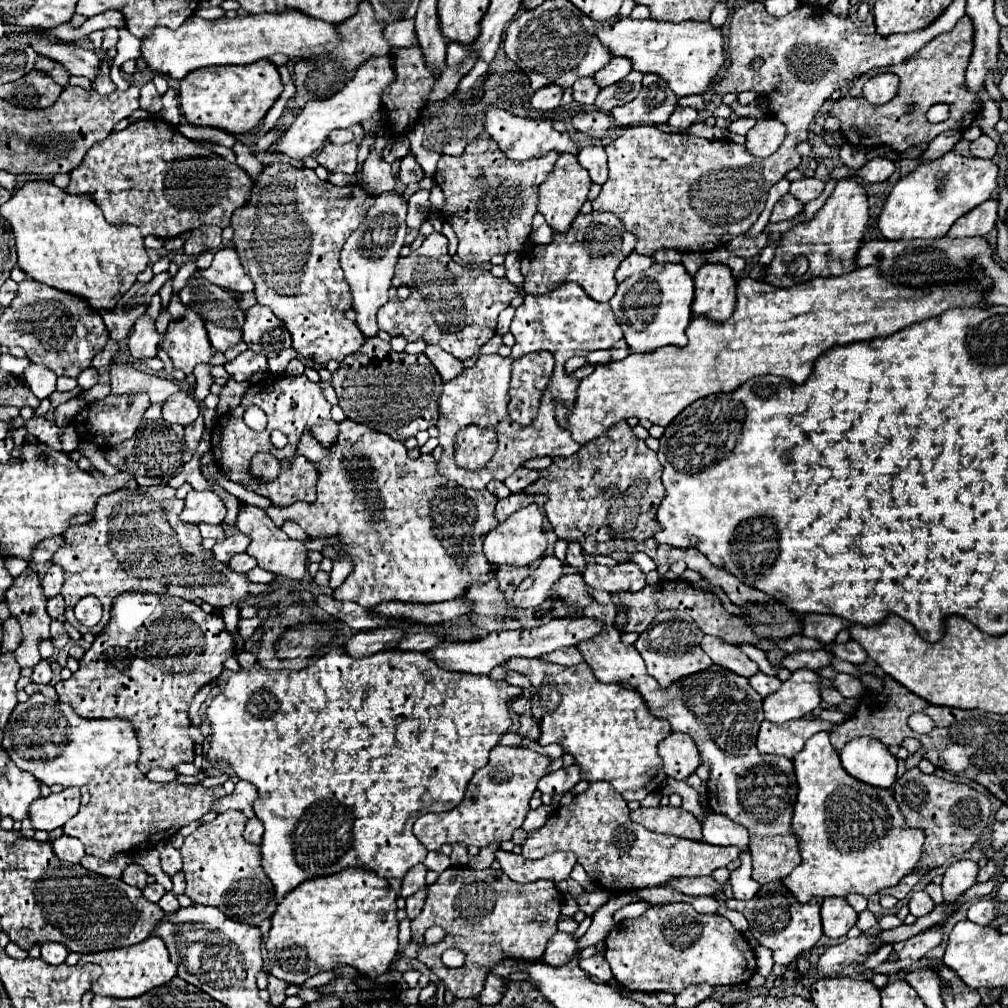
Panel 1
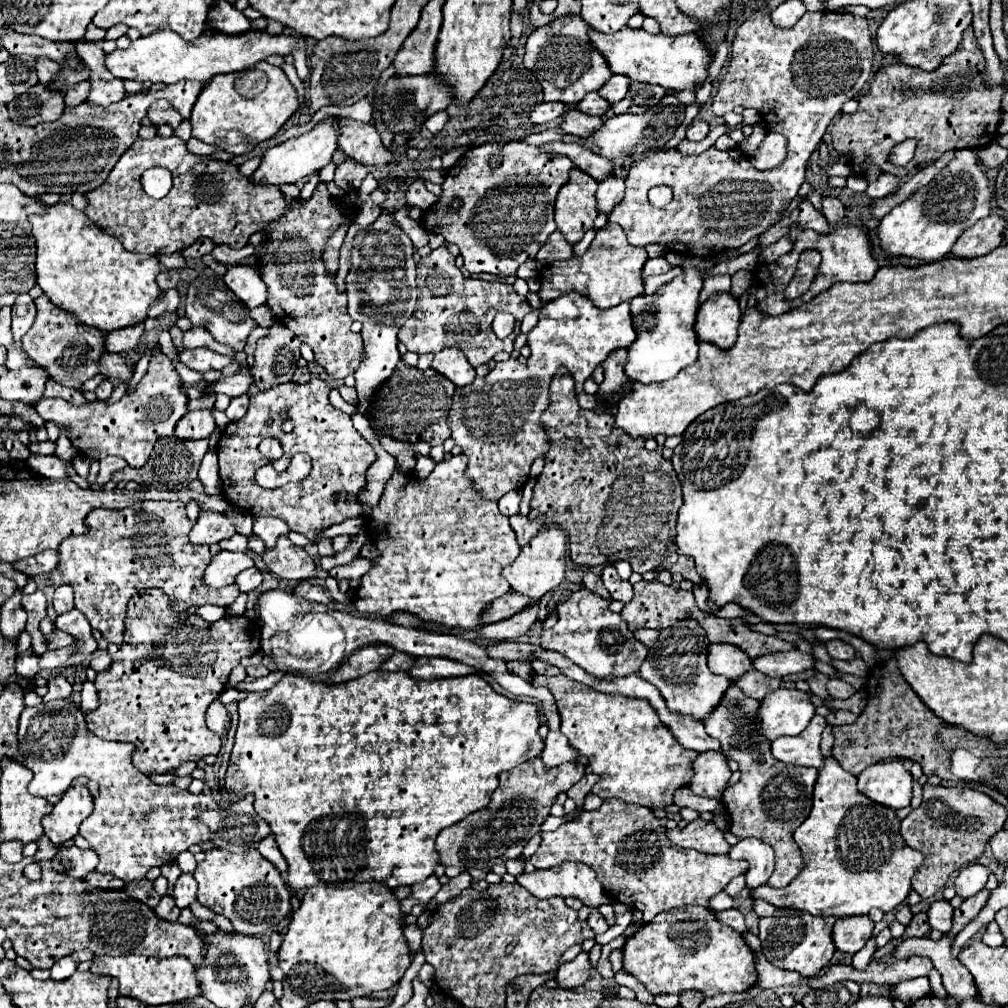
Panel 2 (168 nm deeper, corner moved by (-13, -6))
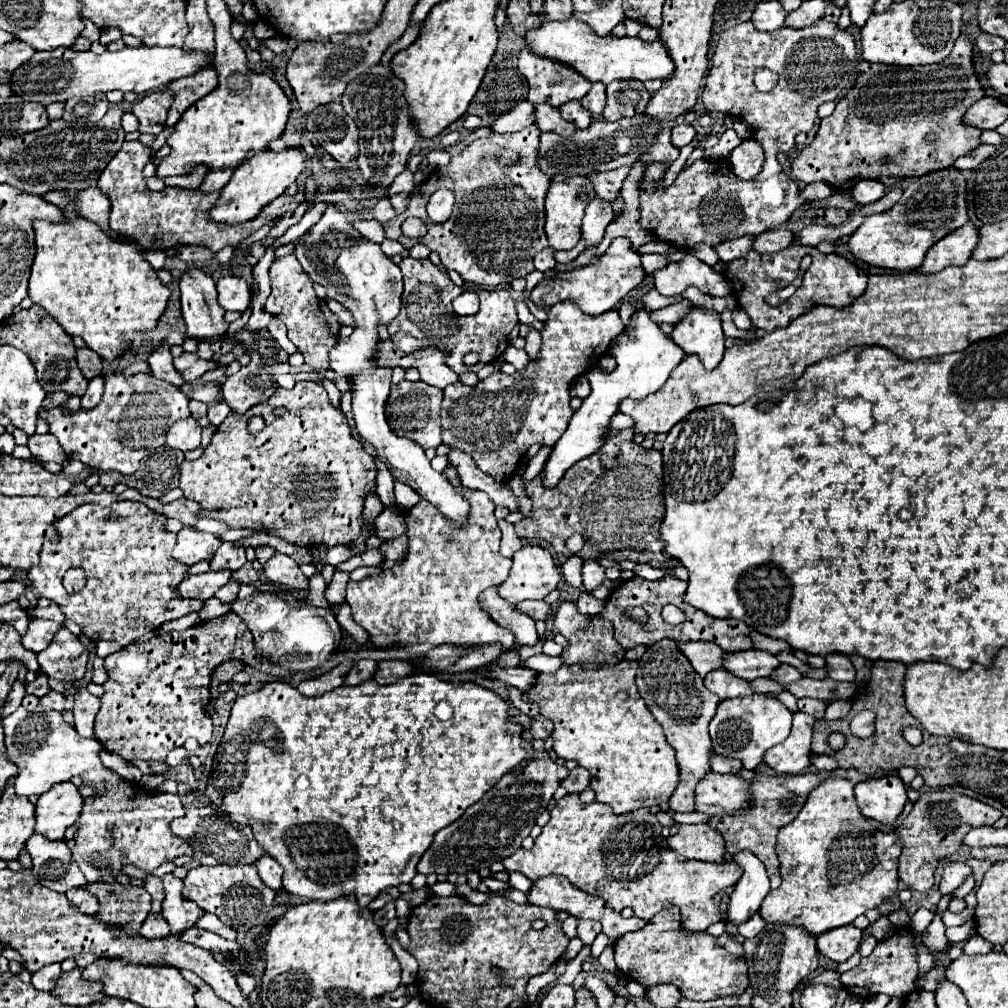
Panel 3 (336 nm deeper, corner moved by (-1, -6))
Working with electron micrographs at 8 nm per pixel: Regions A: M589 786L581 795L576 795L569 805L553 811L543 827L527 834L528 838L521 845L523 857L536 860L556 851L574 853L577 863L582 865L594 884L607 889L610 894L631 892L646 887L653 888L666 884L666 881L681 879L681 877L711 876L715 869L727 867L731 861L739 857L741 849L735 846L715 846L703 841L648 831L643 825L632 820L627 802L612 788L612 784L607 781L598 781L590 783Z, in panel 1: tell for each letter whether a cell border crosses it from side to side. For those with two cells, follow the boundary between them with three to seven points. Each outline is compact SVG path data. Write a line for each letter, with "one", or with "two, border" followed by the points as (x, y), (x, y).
A: one

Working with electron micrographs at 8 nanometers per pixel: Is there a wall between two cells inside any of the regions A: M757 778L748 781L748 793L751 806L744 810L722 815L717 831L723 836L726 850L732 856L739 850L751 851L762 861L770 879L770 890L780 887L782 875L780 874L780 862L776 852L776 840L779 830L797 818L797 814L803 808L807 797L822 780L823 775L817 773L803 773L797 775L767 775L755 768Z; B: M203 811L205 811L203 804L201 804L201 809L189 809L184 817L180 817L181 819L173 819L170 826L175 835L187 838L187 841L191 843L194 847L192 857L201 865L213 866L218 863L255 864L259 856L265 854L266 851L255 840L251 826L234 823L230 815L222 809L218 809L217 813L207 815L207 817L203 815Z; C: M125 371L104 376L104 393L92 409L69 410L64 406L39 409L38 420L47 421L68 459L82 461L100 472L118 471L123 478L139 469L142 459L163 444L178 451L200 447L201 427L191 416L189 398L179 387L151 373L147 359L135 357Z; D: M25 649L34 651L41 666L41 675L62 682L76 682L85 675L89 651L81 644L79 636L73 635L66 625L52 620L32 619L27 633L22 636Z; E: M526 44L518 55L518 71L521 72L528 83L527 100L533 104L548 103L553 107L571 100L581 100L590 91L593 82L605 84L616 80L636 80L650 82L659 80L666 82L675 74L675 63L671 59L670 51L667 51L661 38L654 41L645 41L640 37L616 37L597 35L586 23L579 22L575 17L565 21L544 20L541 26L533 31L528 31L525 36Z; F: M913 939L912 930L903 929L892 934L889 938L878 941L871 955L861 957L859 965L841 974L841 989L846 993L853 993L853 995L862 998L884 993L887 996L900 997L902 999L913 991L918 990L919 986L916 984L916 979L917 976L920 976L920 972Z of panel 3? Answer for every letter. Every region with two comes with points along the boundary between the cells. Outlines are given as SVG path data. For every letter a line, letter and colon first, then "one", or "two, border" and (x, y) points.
A: one
B: one
C: two, border (190, 416), (179, 418), (167, 429), (165, 433), (166, 443)
D: two, border (62, 624), (54, 632), (48, 645), (36, 654)
E: two, border (525, 44), (538, 54), (572, 66), (592, 82)
F: one

